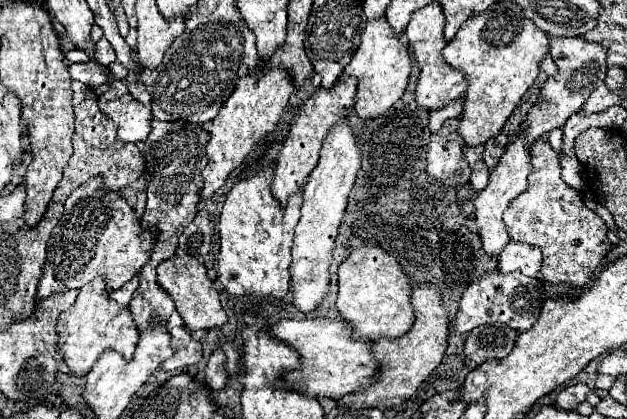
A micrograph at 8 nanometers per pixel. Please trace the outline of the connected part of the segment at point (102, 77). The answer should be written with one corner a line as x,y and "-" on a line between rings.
89,61
89,63
73,63
69,65
71,77
89,85
89,87
97,87
97,85
107,85
113,79
113,73
107,67
99,67
97,61

